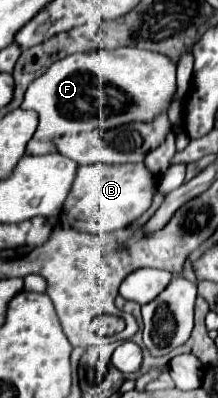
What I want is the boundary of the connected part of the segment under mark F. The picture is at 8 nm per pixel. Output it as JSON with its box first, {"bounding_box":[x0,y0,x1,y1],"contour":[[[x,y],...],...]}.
{"bounding_box":[22,47,176,141],"contour":[[[132,47],[68,55],[28,85],[22,107],[38,113],[40,123],[34,137],[42,141],[68,133],[112,129],[128,121],[150,121],[156,113],[168,109],[176,91],[174,67],[174,61],[162,53]]]}

